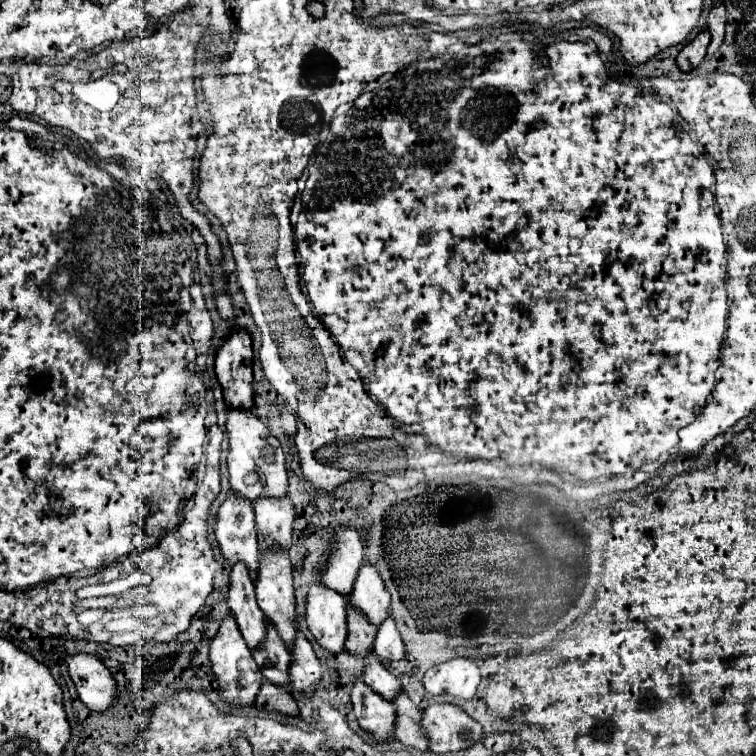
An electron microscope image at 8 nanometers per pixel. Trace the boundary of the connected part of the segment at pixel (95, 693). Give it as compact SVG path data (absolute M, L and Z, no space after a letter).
M80 652L74 656L66 656L64 662L68 666L72 682L76 684L78 698L90 710L104 712L116 696L116 684L102 660Z

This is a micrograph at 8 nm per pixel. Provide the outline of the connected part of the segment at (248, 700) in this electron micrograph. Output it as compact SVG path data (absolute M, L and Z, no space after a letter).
M226 614L214 640L210 642L210 662L212 662L212 670L220 680L220 690L222 690L222 700L230 702L230 704L238 704L238 706L250 706L258 694L258 688L264 682L262 672L258 670L250 648L246 646L238 624L234 620L232 614Z

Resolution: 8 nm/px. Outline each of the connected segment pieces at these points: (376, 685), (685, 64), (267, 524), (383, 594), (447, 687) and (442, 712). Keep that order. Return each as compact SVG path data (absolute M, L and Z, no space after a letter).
M376 652L366 654L364 658L366 666L362 670L362 680L378 694L382 694L386 700L392 700L400 690L402 684L398 682L398 678L394 674L390 674L390 670L386 666L382 666L376 658Z
M704 28L704 30L700 30L700 34L690 44L686 44L680 50L680 54L678 54L678 66L680 66L680 70L688 72L688 70L696 68L704 60L708 44L710 44L710 32Z
M286 494L282 496L282 500L274 500L270 496L258 496L258 500L254 500L252 506L256 512L258 544L262 548L266 548L268 544L288 548L292 540L292 524L296 518L290 496Z
M364 560L358 570L352 604L358 606L358 610L362 610L372 624L380 624L390 612L390 594L382 584L382 576L378 576L378 568L374 568L368 560Z
M452 658L432 666L424 674L424 686L430 694L448 692L454 698L472 698L480 682L480 668L472 658Z
M430 704L422 710L420 728L428 738L432 752L456 752L478 738L482 738L482 726L472 720L456 704Z

